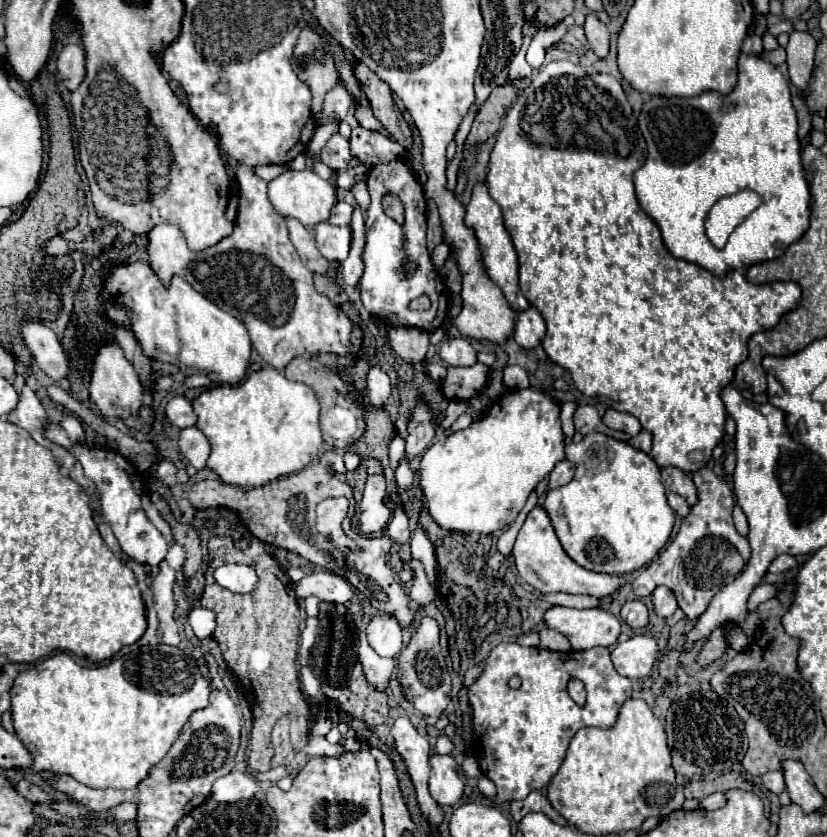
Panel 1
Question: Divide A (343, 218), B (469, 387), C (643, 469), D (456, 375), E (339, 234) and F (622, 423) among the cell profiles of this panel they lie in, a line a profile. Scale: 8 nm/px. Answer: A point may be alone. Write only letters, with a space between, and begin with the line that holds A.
A
B D
C
E
F

